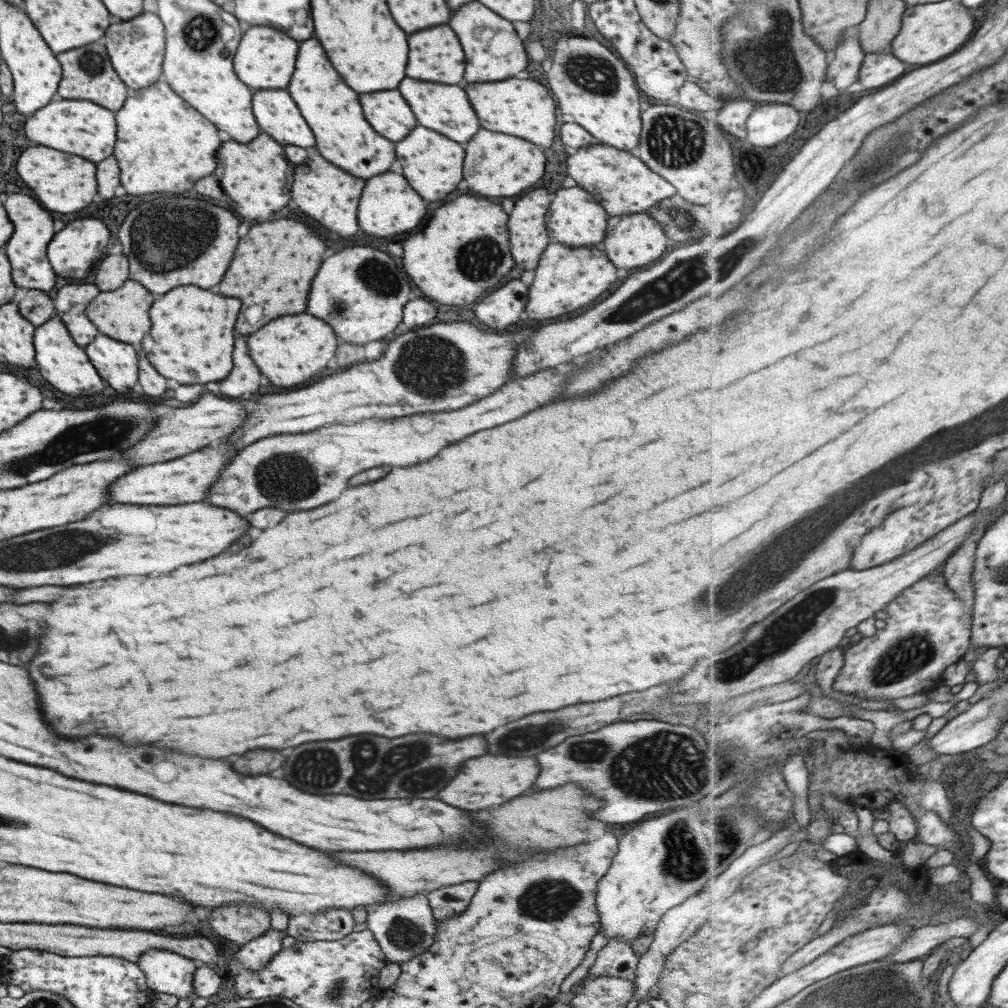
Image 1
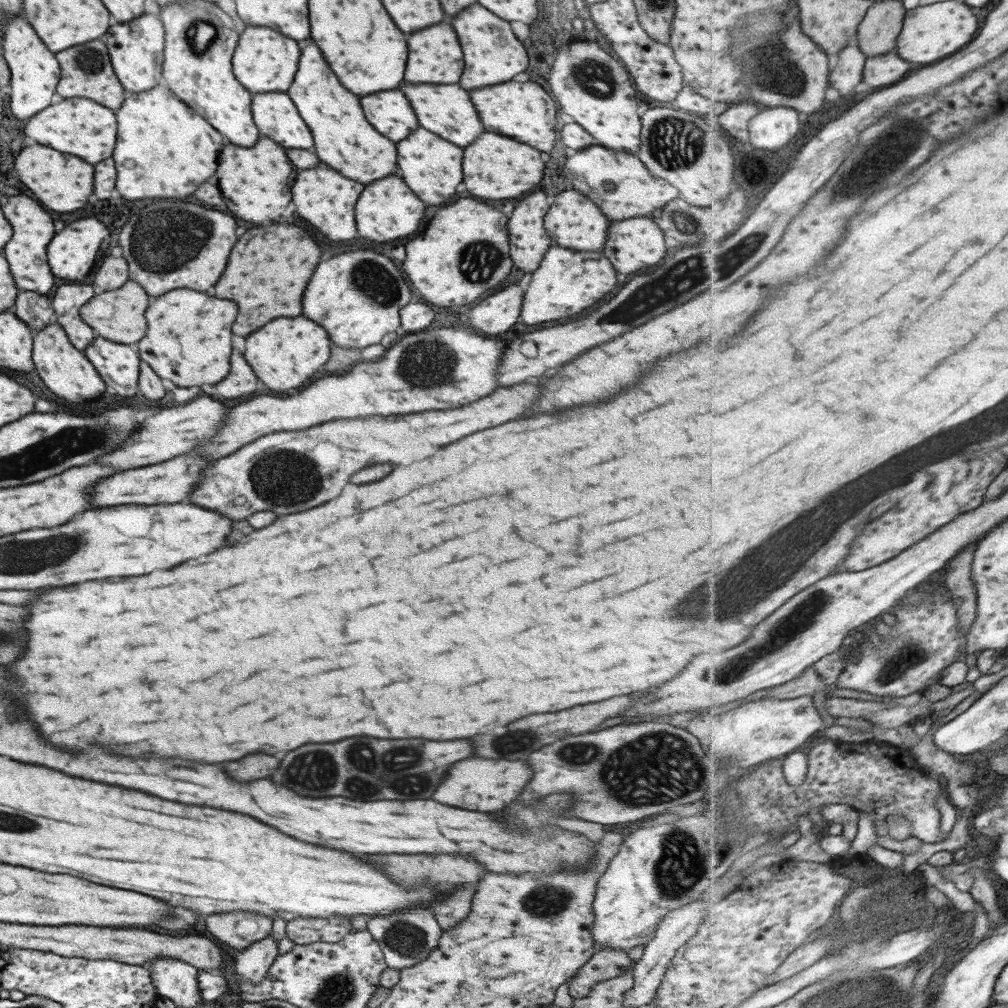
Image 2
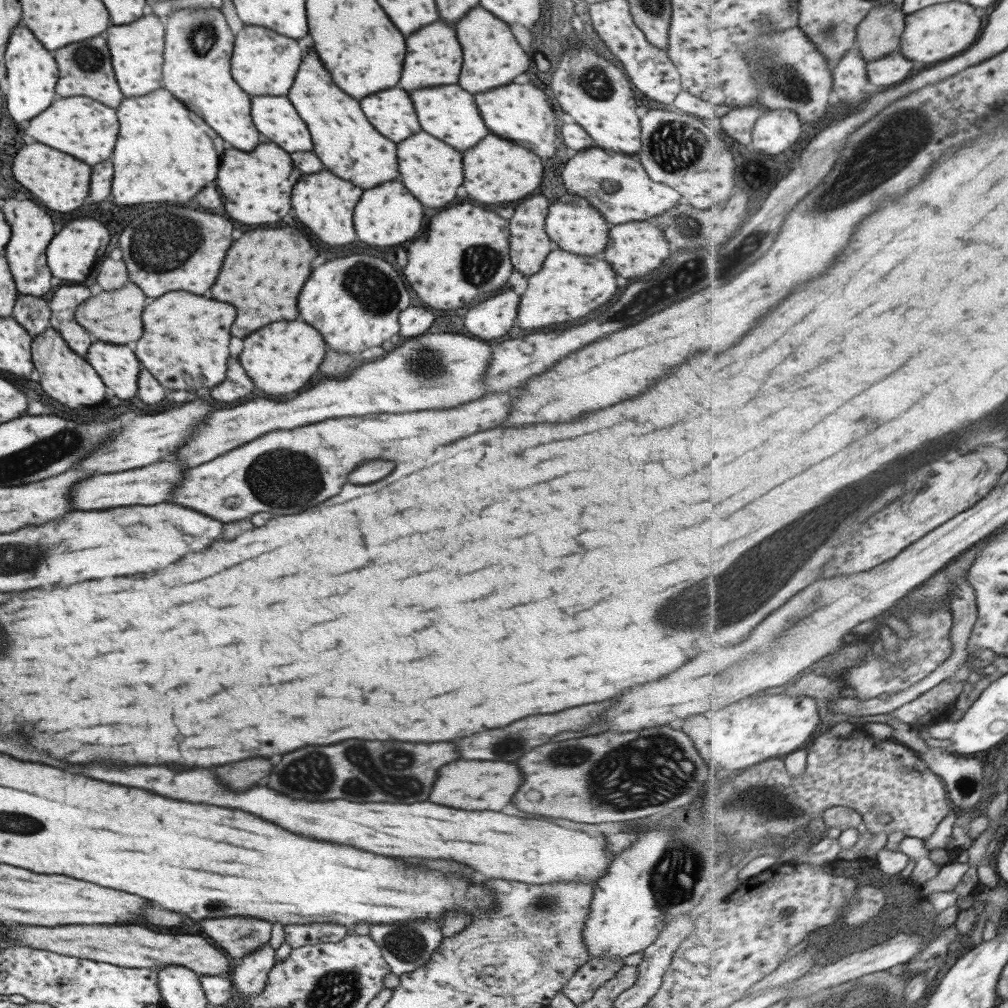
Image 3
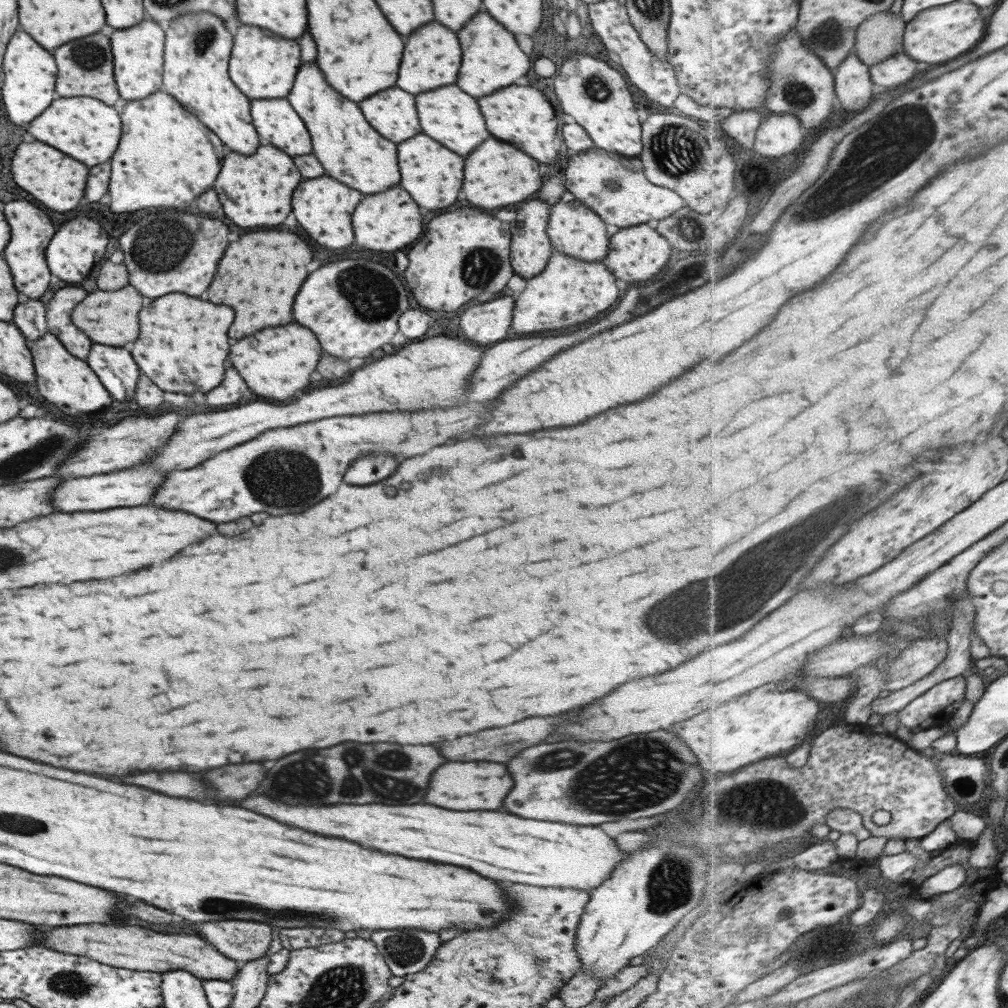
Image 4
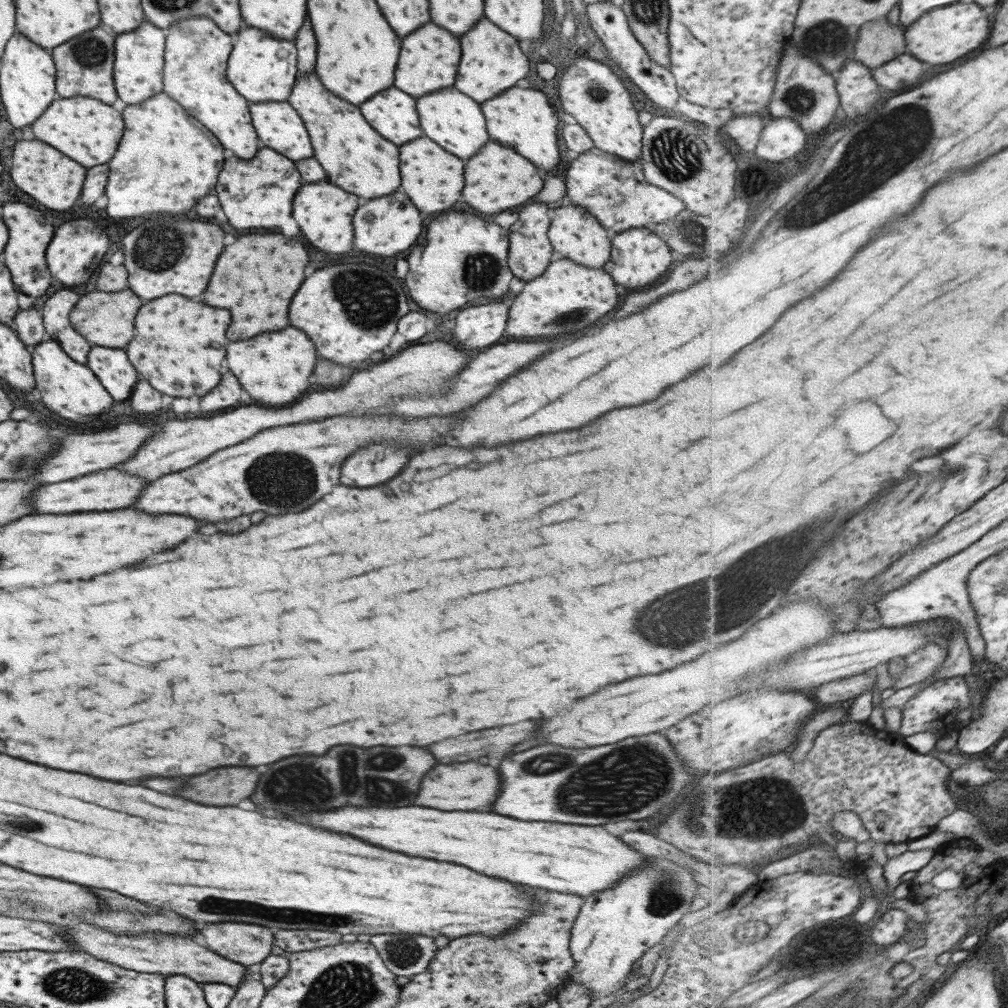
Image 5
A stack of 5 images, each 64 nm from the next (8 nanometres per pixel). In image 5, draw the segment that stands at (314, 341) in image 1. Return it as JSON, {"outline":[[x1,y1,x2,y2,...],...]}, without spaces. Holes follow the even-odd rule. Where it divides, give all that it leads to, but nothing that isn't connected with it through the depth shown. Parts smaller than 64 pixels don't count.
{"outline":[[291,326,277,332,257,334,249,340,233,342,227,346,225,354,227,368,233,372,235,378,239,378,241,388,251,396,253,402,267,406,283,406,287,402,293,402,295,398,300,398,309,388,307,378,313,370,315,358,315,348,311,346,307,334]]}

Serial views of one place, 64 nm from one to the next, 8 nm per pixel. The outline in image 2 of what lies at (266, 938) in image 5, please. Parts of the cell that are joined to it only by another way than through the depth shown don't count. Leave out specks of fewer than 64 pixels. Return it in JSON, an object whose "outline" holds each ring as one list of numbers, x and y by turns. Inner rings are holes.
{"outline":[[209,914,205,918,206,931,220,942,241,952,253,942,265,940,271,932,271,921,259,914]]}

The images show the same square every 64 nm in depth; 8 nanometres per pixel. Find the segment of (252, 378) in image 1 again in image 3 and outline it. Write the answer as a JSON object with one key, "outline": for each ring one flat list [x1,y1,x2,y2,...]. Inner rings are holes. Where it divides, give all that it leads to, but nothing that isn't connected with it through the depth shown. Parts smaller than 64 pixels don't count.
{"outline":[[231,356,227,360,227,372,225,372,225,380,211,388,211,400,213,402,235,402,247,394,251,394,255,390,253,382,247,378,245,370,239,366,237,358]]}

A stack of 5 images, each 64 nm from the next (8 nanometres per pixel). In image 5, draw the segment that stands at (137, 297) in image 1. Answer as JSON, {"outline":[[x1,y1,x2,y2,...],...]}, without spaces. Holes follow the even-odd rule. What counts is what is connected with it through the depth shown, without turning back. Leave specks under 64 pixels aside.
{"outline":[[95,290,80,295,70,310,68,319,75,332,83,336,91,346,121,349,133,338,133,318,139,306,141,300,131,294,131,290,121,290,115,294]]}

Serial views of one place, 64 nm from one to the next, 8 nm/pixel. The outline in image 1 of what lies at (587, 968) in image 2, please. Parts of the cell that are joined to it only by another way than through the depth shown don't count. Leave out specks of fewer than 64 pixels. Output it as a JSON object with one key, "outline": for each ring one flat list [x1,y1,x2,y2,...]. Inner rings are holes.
{"outline":[[608,940,607,944,599,950,597,956,597,959,587,971,587,975,572,986,571,994,575,994,575,990,579,990,578,984,590,976,626,978,633,982,634,985,635,966,638,958,631,949,630,942]]}

